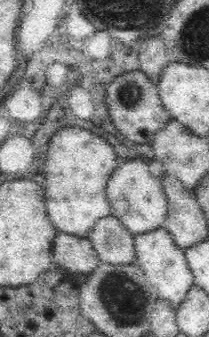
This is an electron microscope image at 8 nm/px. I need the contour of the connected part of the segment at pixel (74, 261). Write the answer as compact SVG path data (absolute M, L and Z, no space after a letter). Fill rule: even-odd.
M56 232L51 252L53 266L68 273L89 273L101 262L87 237Z

